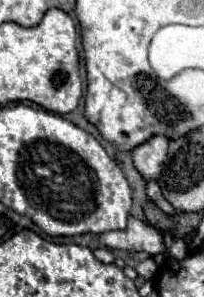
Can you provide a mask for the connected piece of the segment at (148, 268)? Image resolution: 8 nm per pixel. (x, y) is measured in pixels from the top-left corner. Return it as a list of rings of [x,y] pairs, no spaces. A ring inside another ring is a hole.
[[[148,258],[148,260],[144,260],[144,262],[140,262],[136,266],[136,272],[138,272],[138,276],[142,276],[146,280],[152,280],[154,274],[158,272],[158,266],[156,266],[156,262],[152,258]]]

